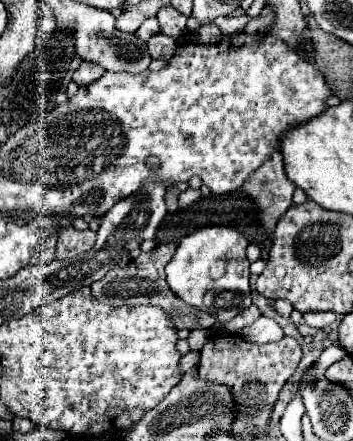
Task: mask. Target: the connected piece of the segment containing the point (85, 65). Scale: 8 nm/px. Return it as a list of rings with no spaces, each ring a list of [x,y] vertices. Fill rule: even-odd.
[[[83,61],[81,67],[73,73],[73,81],[75,81],[77,85],[89,85],[89,83],[97,81],[103,73],[105,73],[105,69],[103,69],[103,67],[97,67],[97,63]]]

